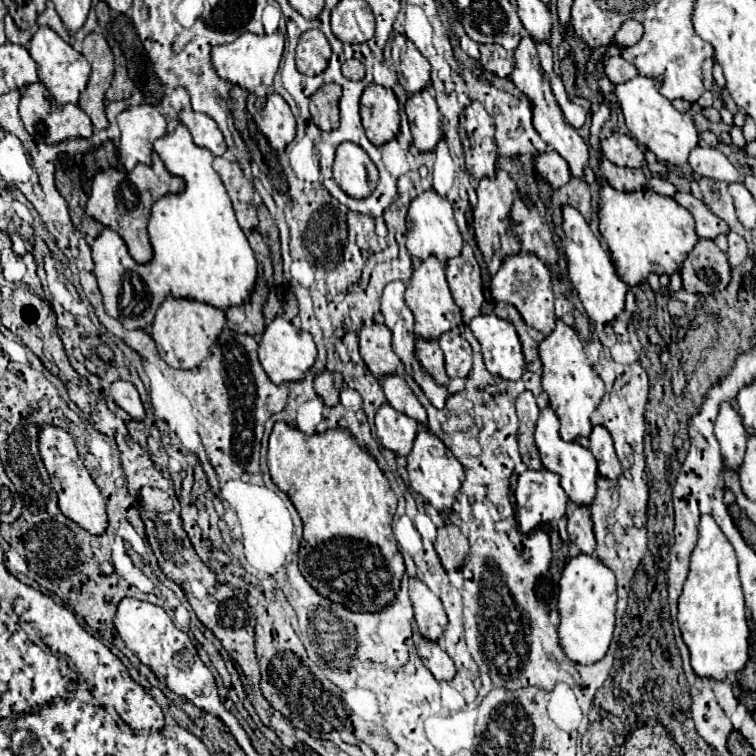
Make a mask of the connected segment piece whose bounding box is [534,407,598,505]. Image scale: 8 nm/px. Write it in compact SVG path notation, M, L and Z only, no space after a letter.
M544 407L540 411L540 415L538 415L536 433L534 433L538 451L540 451L540 457L542 457L542 465L562 477L560 483L562 483L566 495L572 499L572 503L576 503L576 505L590 505L592 497L596 493L596 477L598 477L596 459L580 443L576 443L576 441L562 441L558 429L560 429L560 423L558 423L556 413L550 407Z

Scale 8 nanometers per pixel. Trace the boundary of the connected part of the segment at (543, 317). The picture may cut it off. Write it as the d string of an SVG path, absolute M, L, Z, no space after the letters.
M518 253L518 255L504 257L500 271L492 277L490 291L496 301L514 305L522 313L522 317L528 325L532 325L534 329L540 329L544 335L552 333L554 321L556 321L552 277L550 277L548 267L534 253Z

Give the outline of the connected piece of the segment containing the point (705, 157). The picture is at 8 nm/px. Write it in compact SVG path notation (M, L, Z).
M710 145L694 147L690 151L688 163L696 177L710 177L710 179L726 181L726 183L732 183L738 179L736 167L726 159L724 153L720 153L718 149Z

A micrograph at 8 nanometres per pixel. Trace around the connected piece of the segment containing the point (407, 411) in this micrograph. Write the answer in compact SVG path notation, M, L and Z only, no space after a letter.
M400 375L384 377L382 387L384 387L388 403L396 411L412 417L416 423L426 427L426 409L420 405L420 401L416 399L416 395L410 391L410 387L406 385L406 381Z

